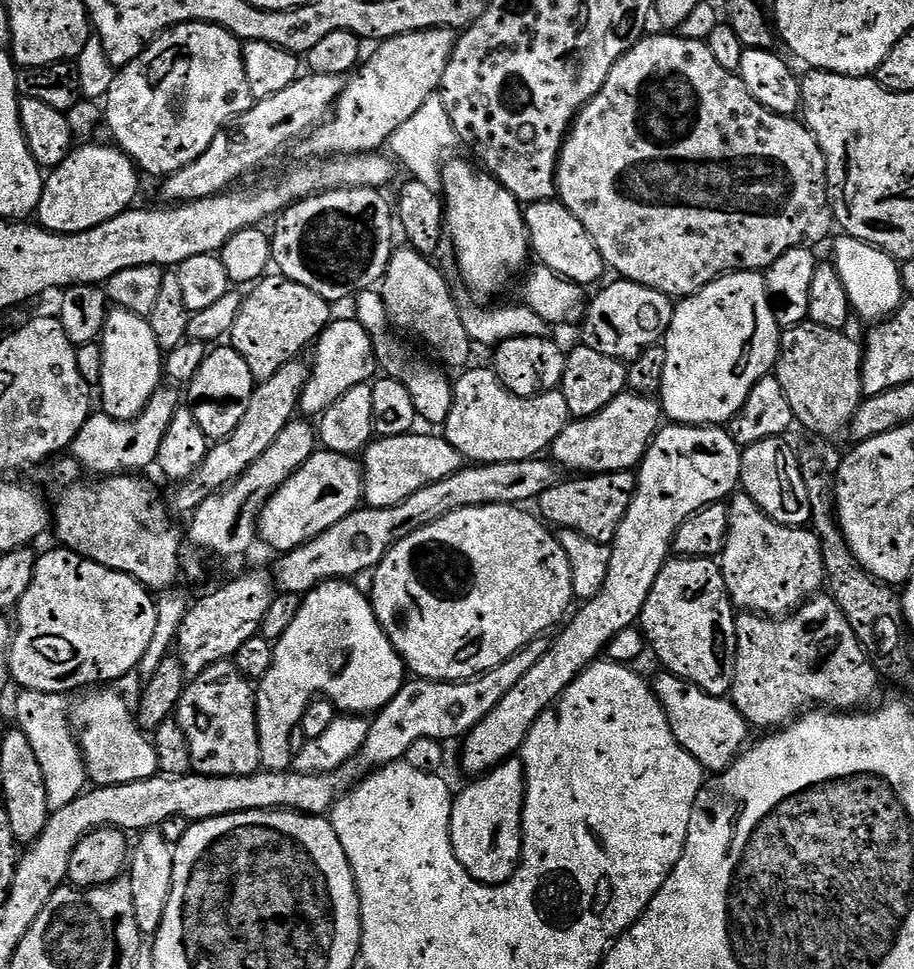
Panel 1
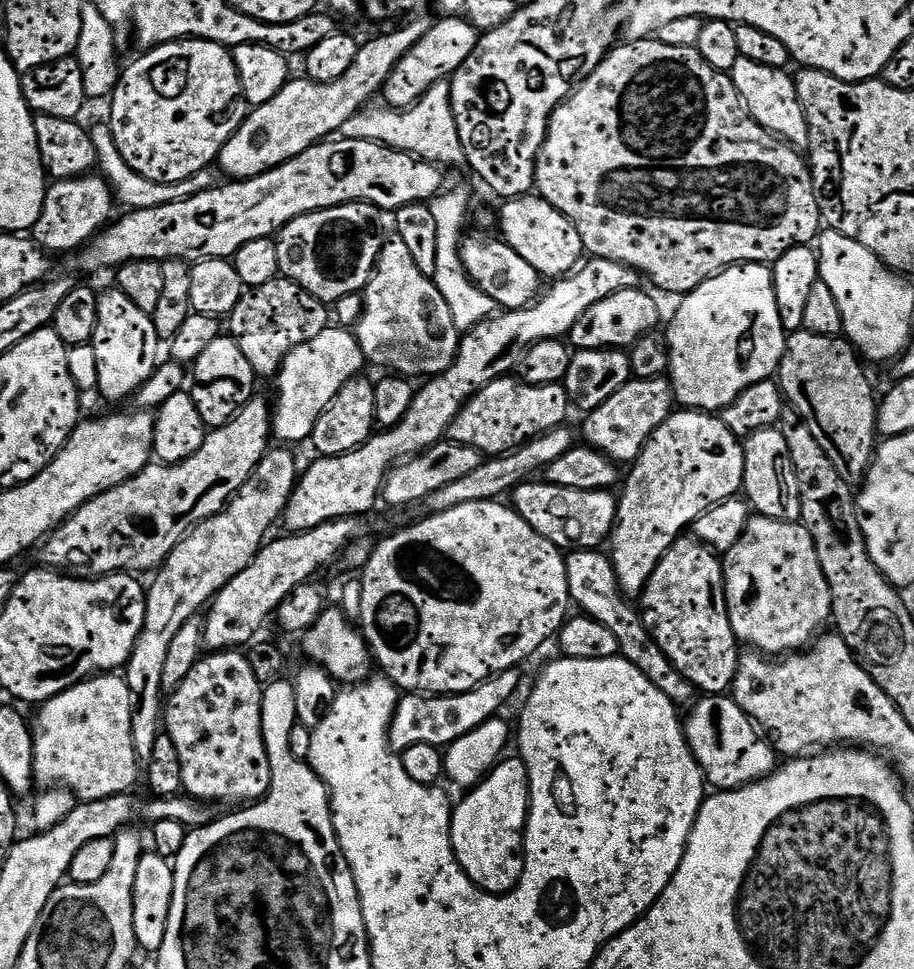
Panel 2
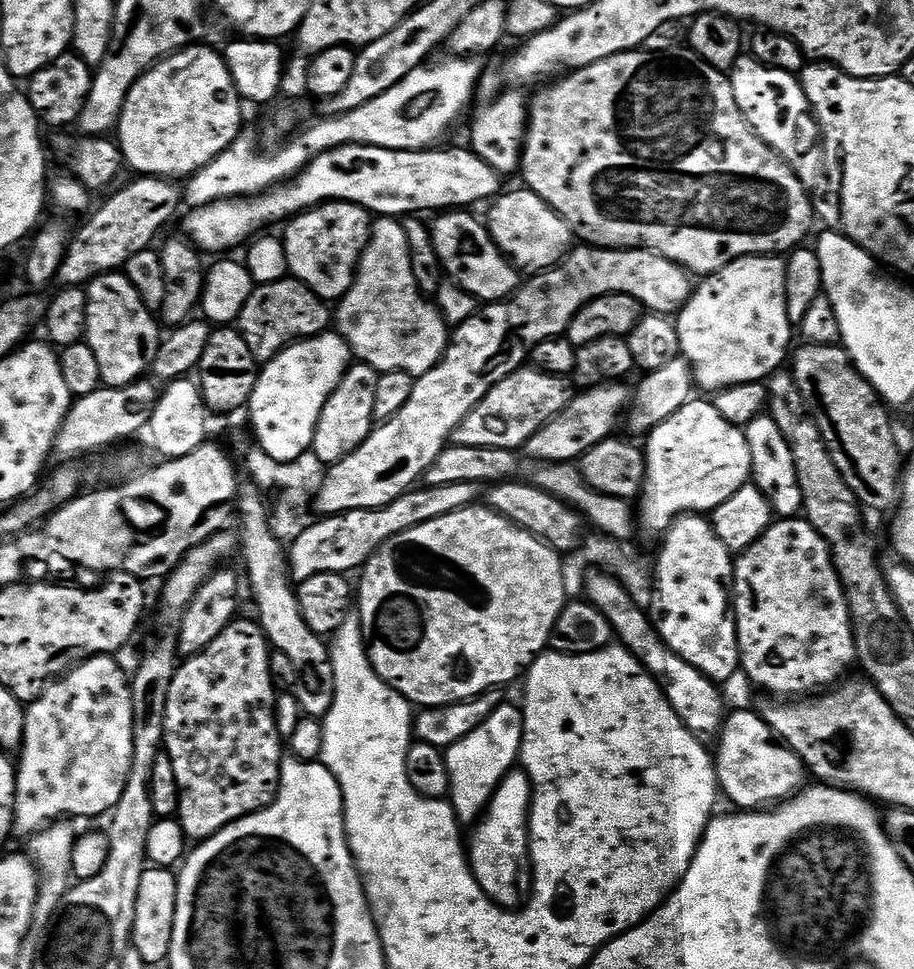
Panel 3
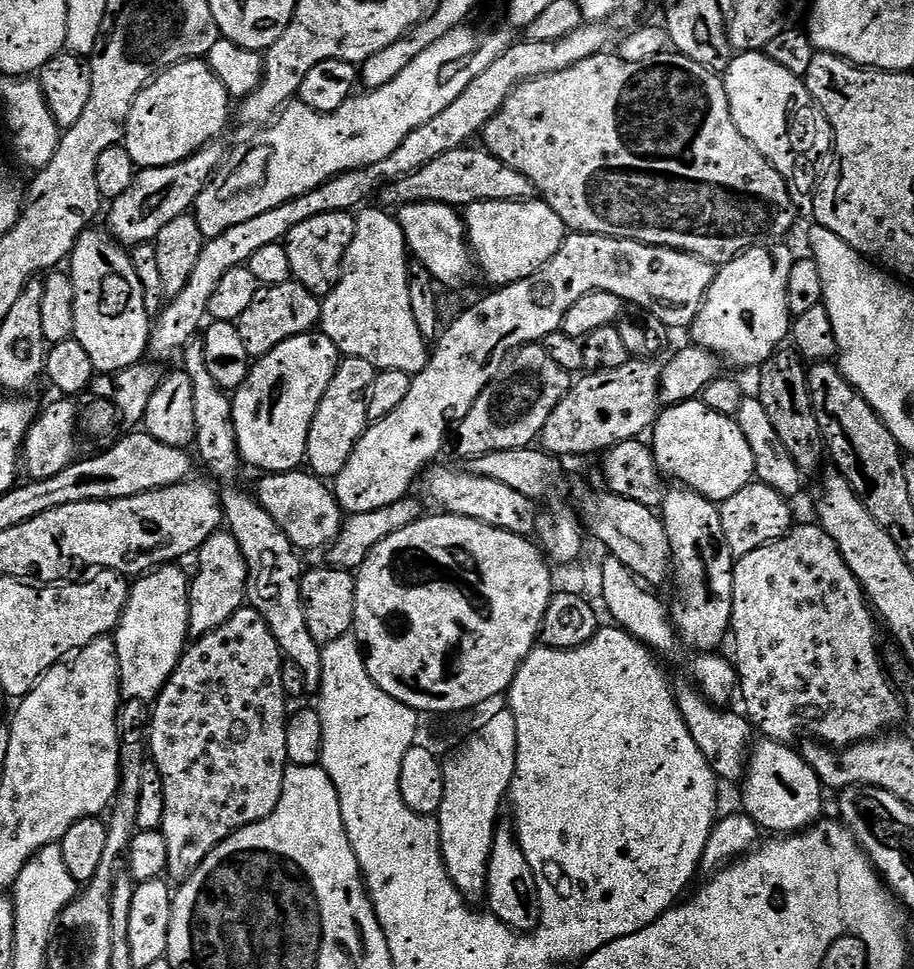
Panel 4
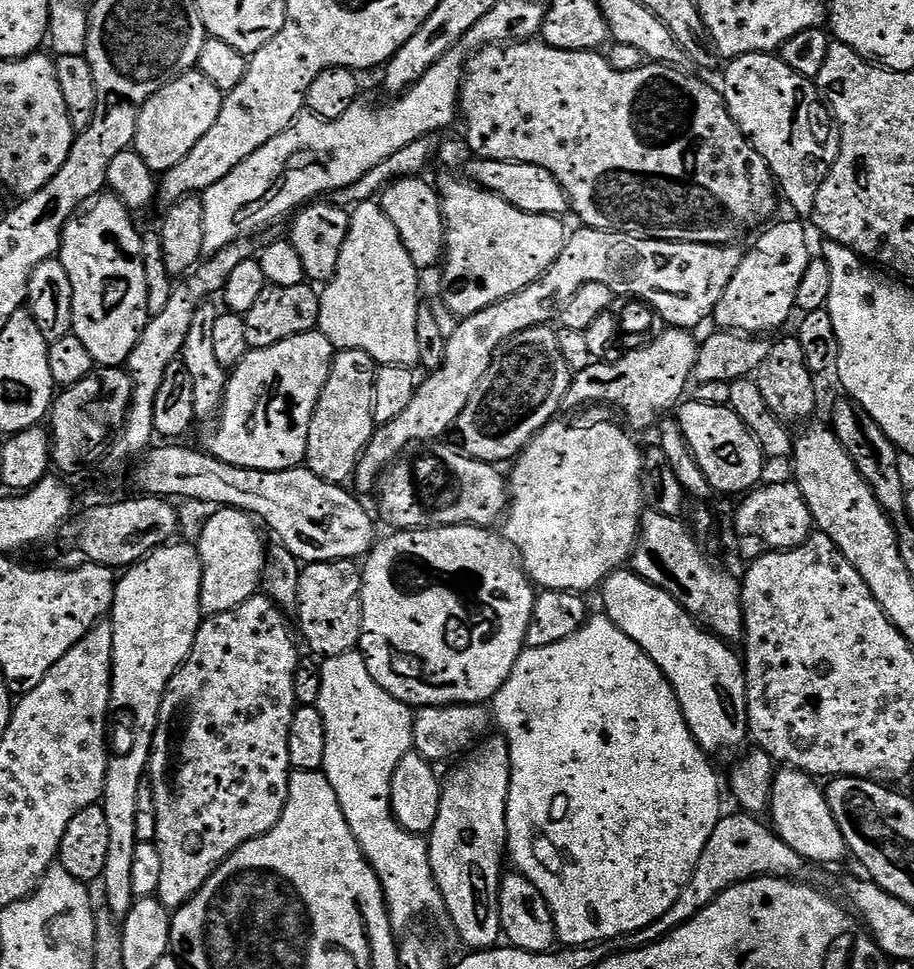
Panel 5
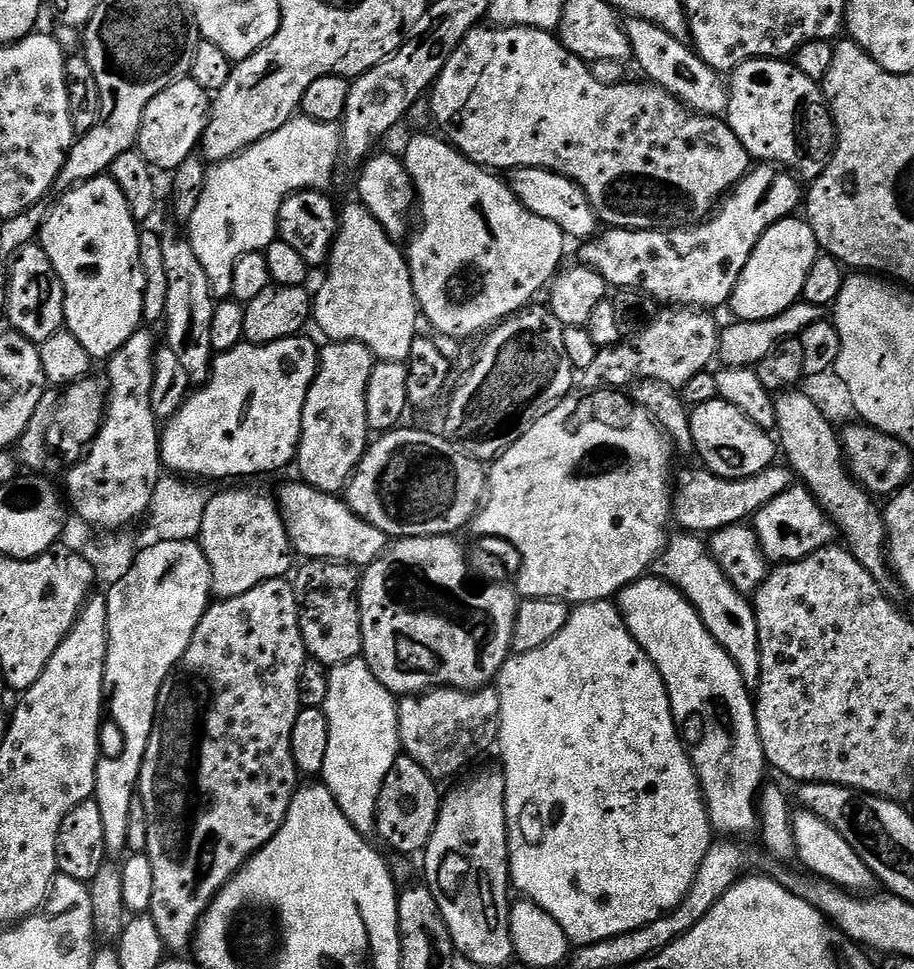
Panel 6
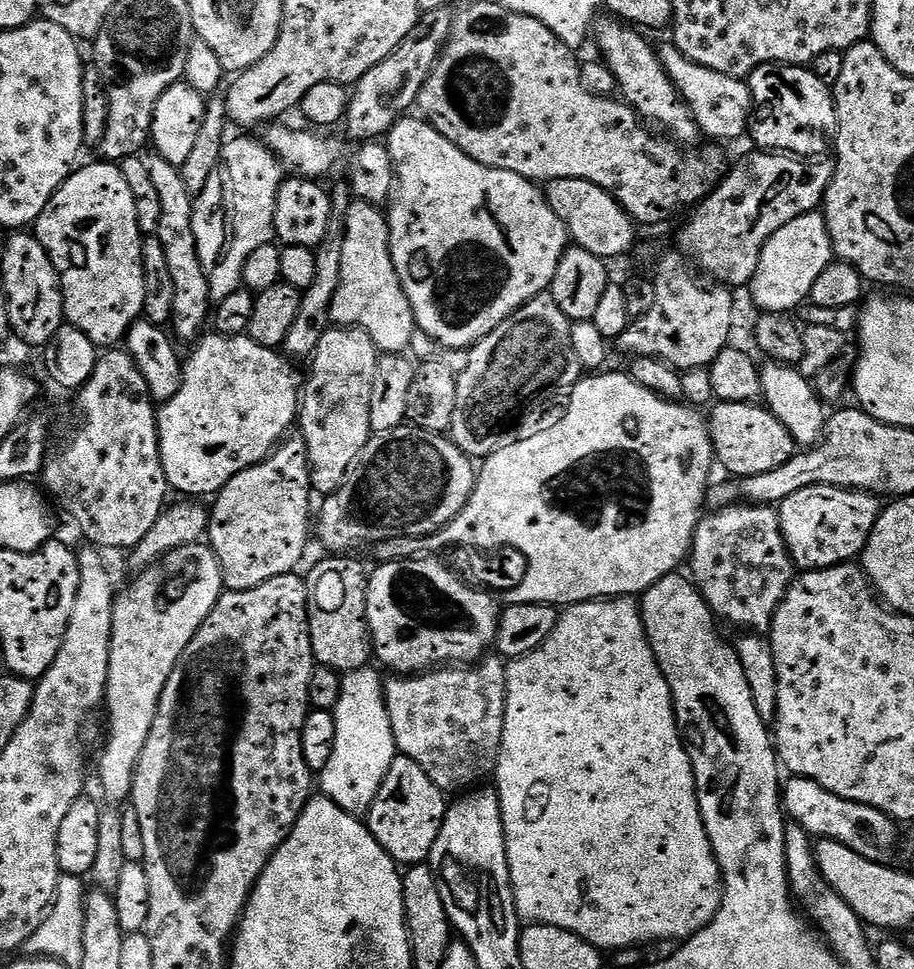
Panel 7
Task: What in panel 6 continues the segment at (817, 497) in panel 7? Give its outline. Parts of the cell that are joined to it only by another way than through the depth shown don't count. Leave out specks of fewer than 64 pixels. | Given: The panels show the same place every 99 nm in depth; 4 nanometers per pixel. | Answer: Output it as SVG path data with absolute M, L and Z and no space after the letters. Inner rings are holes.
M803 486L787 488L766 502L766 506L762 506L762 510L758 510L756 516L752 517L750 524L756 529L765 560L773 565L798 562L818 550L835 545L838 540L836 525L824 512L822 505L812 497L812 493Z

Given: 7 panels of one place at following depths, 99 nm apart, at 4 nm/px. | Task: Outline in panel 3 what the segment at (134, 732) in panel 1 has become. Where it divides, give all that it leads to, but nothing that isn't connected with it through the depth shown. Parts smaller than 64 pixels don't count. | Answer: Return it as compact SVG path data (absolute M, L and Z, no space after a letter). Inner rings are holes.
M115 655L89 656L87 660L79 661L71 670L65 671L59 678L53 679L41 691L35 700L27 705L24 718L24 741L18 749L18 763L16 766L16 778L18 788L16 790L16 801L14 802L14 832L18 837L27 838L41 828L48 827L50 822L63 820L65 818L81 818L80 816L100 816L111 813L115 808L118 798L122 798L122 790L128 781L132 755L134 754L134 738L132 737L132 689L130 687L130 676L126 671L120 669Z

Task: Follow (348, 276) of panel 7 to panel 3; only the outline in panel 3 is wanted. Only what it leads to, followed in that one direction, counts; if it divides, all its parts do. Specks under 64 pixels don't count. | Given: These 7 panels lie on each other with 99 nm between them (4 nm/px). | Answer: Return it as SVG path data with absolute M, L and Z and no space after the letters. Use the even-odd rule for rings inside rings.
M391 216L373 219L372 233L350 290L334 308L334 328L348 343L353 357L361 364L368 364L377 372L405 372L414 378L429 372L444 357L450 343L450 327L444 316L432 305L433 301L421 292L414 282L414 270L410 262L410 246L406 242L403 223Z

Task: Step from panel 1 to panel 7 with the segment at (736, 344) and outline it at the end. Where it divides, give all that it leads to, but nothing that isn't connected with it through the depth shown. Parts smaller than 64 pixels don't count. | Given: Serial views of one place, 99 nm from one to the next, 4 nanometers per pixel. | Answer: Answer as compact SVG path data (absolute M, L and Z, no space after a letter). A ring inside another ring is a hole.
M819 211L808 212L786 222L786 226L782 226L782 230L775 232L764 244L758 270L750 285L753 302L764 314L788 314L793 311L791 308L799 309L811 297L818 274L822 274L833 260L832 243Z

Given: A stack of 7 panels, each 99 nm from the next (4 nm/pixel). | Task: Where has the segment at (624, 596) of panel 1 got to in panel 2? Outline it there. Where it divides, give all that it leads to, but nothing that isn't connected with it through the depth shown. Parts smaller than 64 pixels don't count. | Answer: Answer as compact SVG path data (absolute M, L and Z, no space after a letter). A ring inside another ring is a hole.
M676 410L669 416L666 422L662 422L662 426L658 426L658 430L654 430L654 434L646 442L646 446L640 452L640 456L631 465L630 471L627 473L626 479L623 481L622 489L624 493L619 493L618 503L616 505L616 527L612 529L610 537L610 555L612 557L612 565L616 571L616 577L620 583L620 590L625 597L636 598L643 593L648 579L654 574L654 570L658 566L658 562L662 562L662 558L670 550L670 546L676 540L681 539L691 529L692 523L701 516L707 508L712 508L718 502L728 500L731 496L737 495L744 486L744 446L743 443L735 436L730 434L730 430L726 430L726 426L721 422L719 415L710 412L698 412L695 410Z

